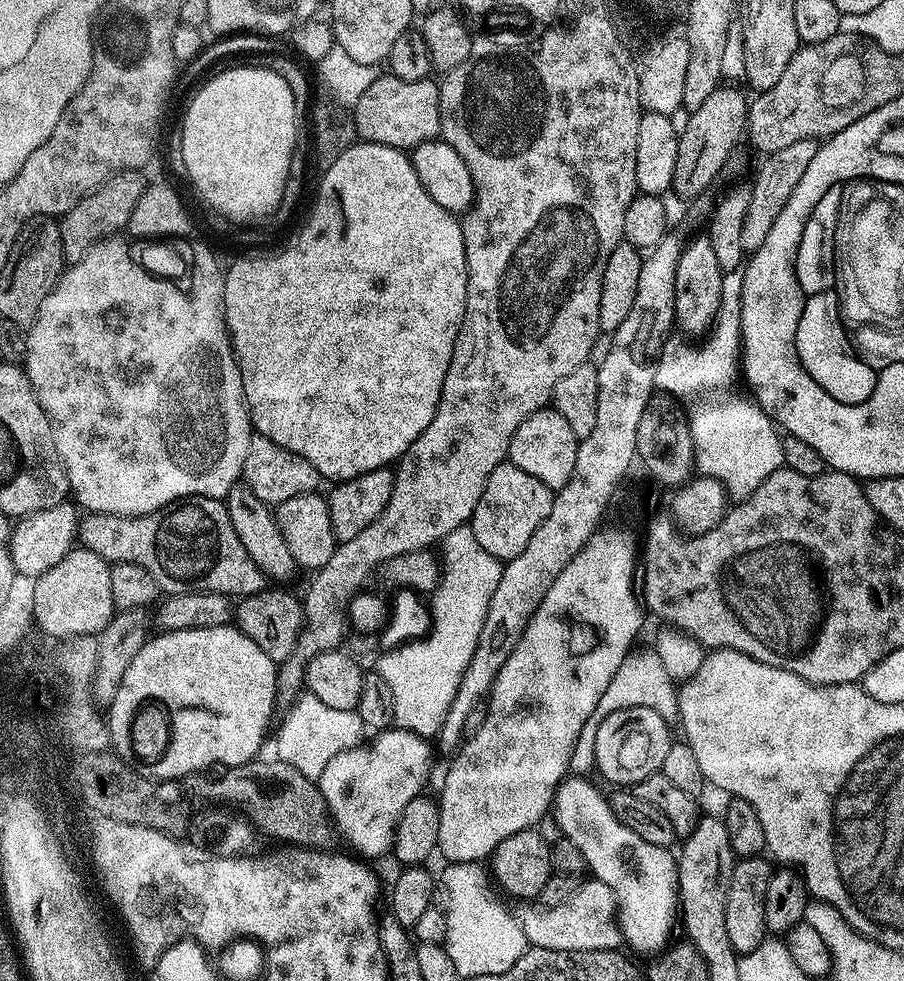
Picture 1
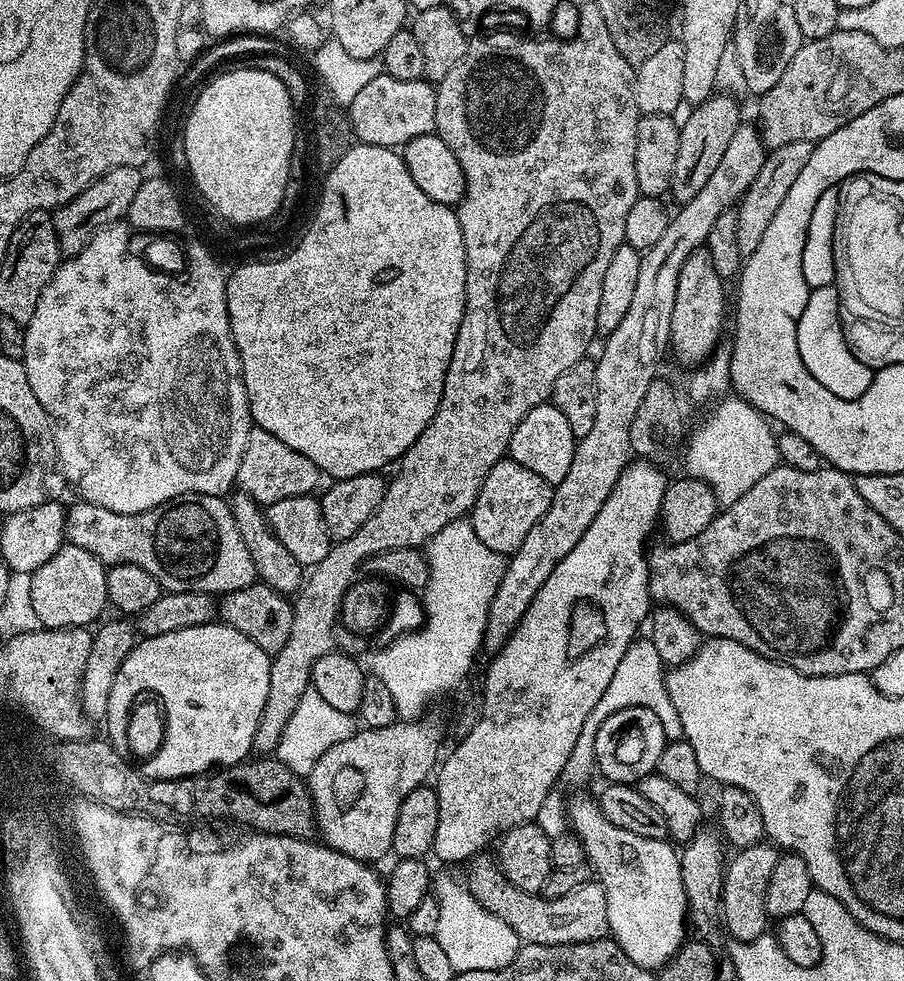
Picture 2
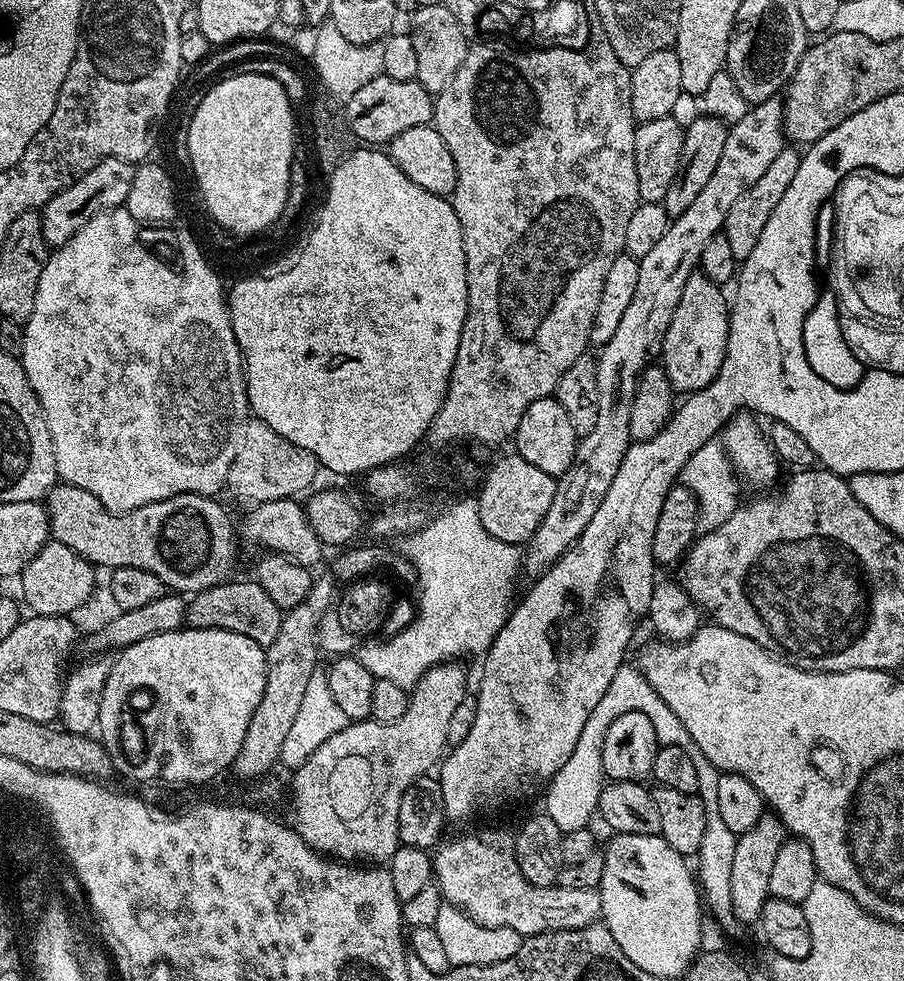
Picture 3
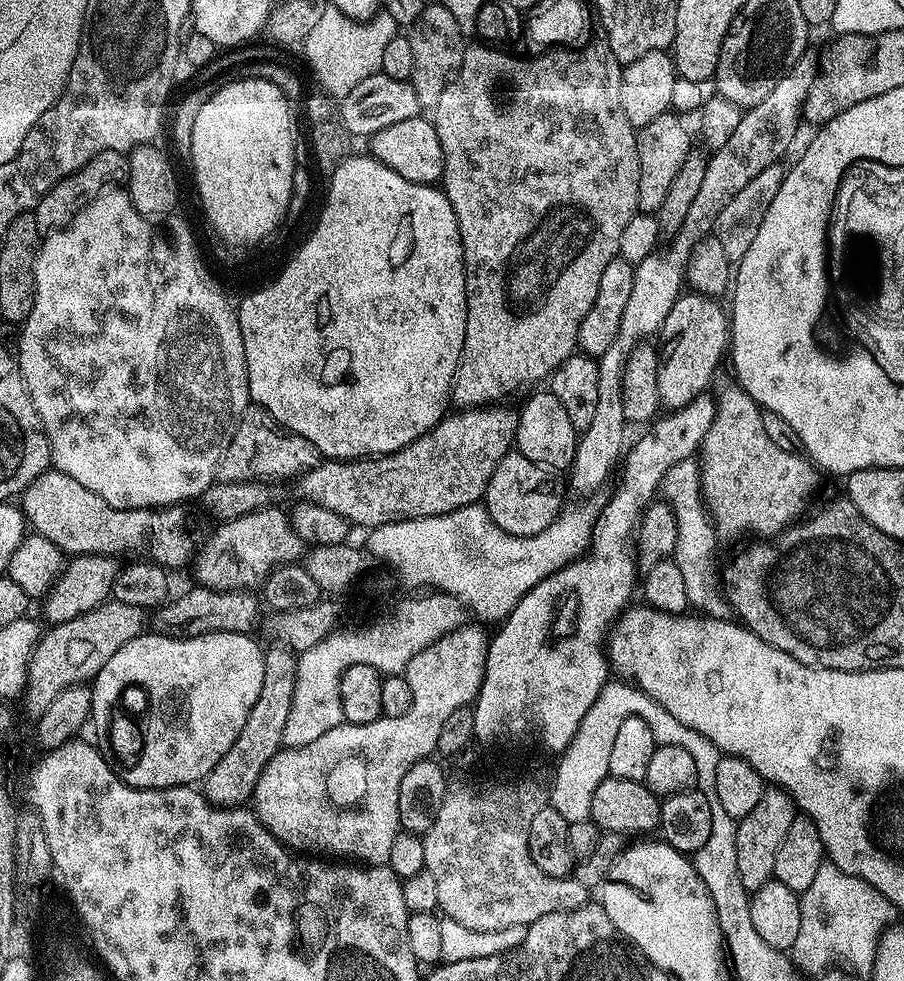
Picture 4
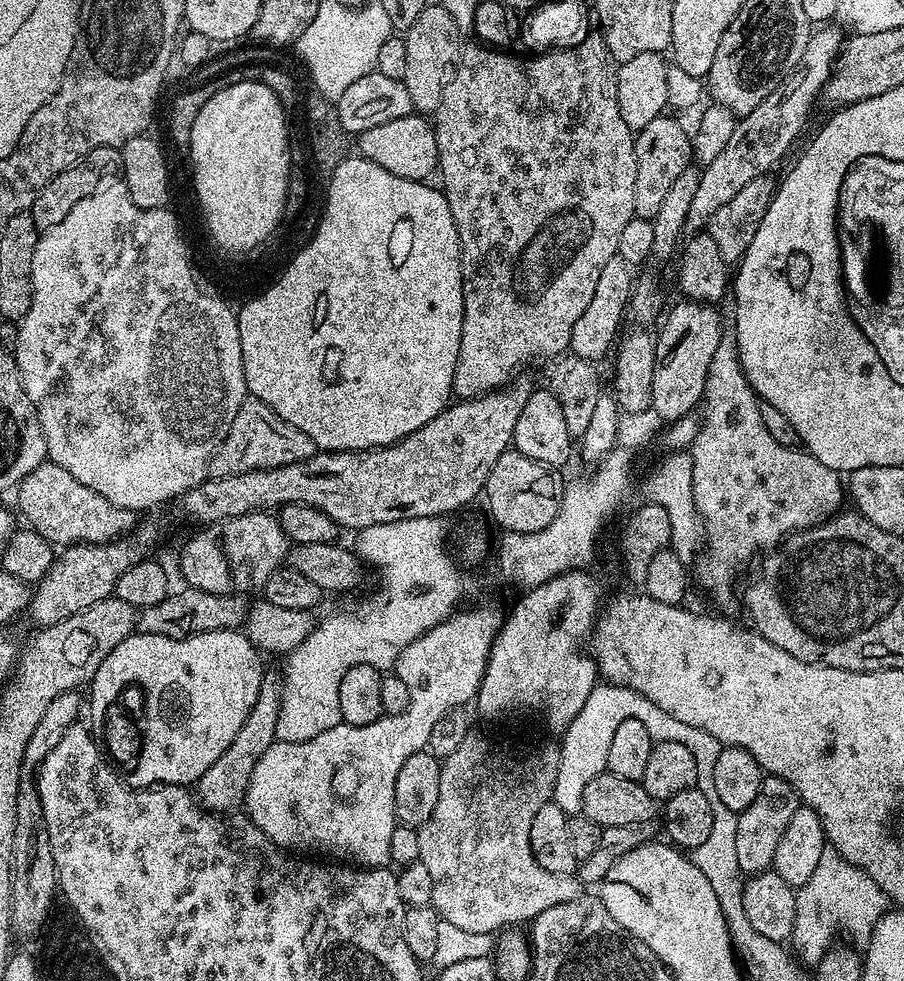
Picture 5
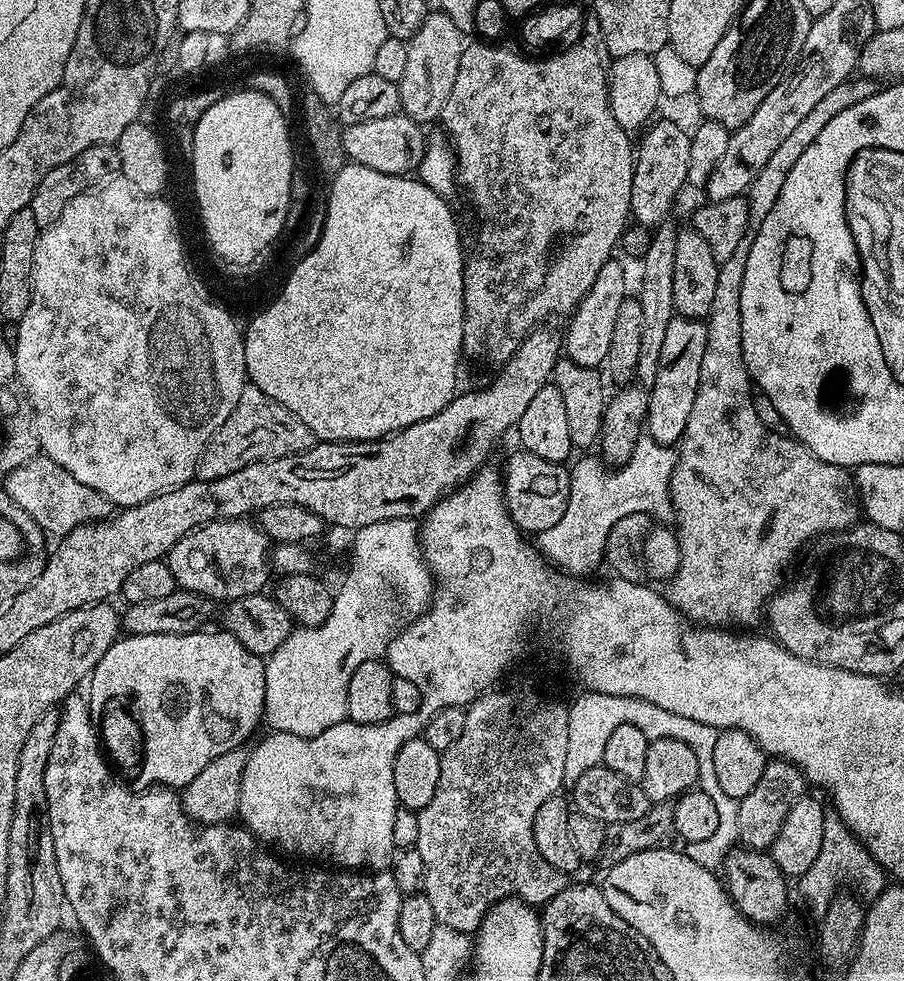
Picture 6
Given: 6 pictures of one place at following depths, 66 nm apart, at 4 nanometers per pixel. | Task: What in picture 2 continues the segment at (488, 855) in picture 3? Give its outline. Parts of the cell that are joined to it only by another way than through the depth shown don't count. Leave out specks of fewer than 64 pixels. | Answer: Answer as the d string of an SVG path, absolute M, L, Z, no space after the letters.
M480 854L467 865L466 885L483 907L504 919L524 944L577 944L602 940L609 935L608 910L604 887L598 882L583 884L578 890L553 900L540 894L518 890L504 876L499 863L488 854Z

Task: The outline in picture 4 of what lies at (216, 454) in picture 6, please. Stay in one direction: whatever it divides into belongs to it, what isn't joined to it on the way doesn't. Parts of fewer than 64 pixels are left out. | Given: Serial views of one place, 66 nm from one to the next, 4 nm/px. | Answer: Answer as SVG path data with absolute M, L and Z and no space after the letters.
M255 406L249 407L236 428L234 438L220 460L218 476L225 484L268 482L266 480L288 480L309 472L315 464L321 463L319 450L306 442L306 438L286 432L268 412Z

